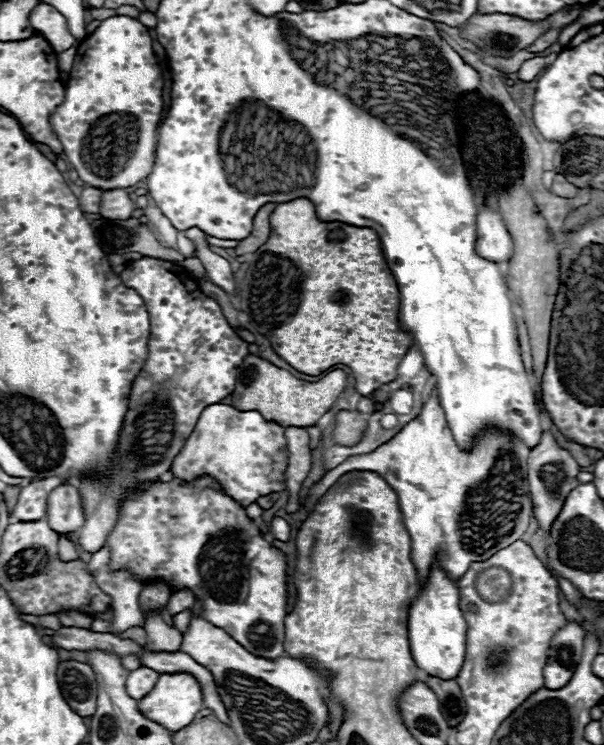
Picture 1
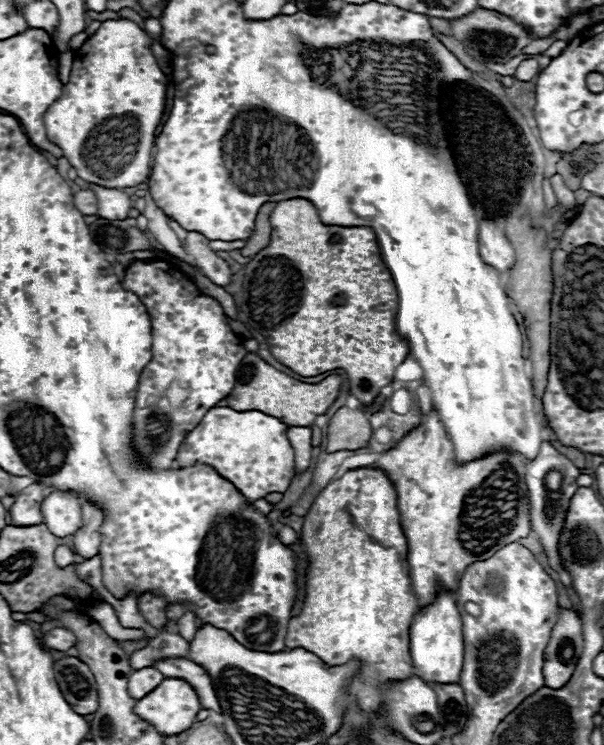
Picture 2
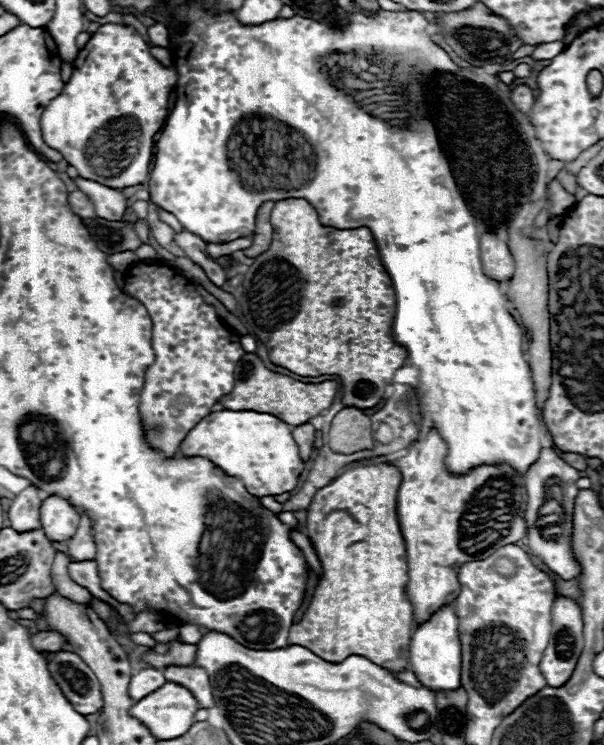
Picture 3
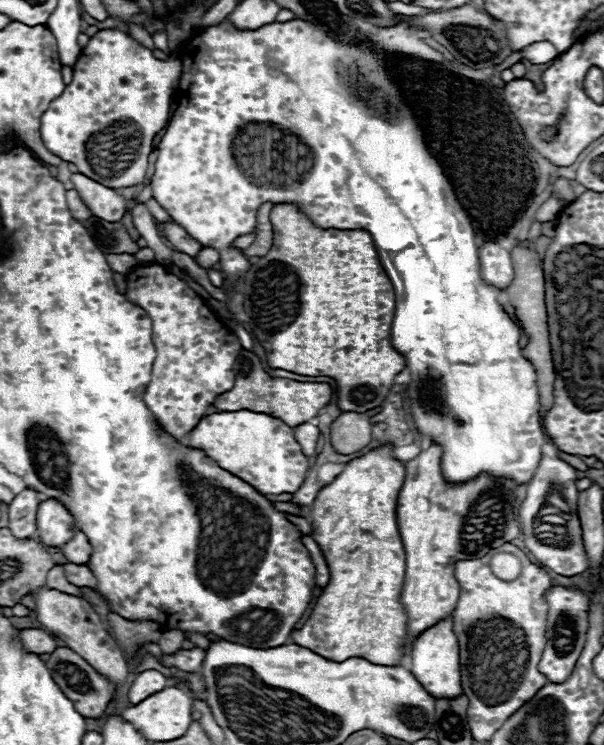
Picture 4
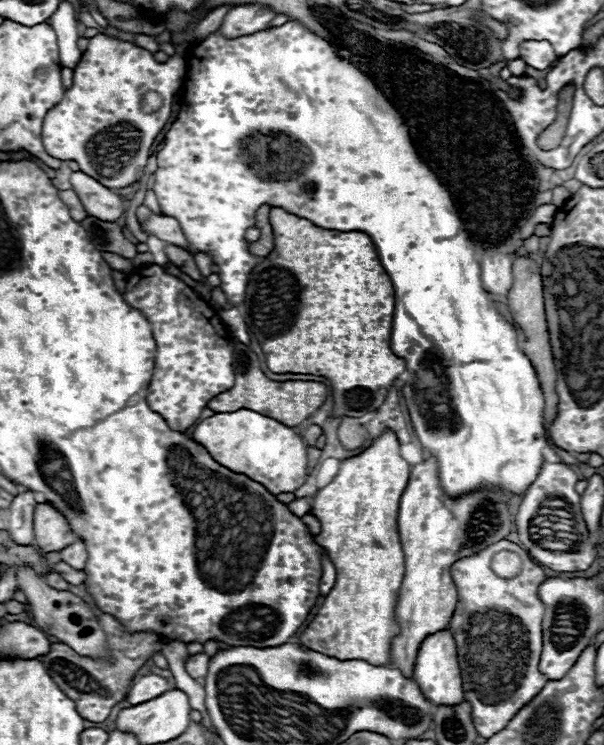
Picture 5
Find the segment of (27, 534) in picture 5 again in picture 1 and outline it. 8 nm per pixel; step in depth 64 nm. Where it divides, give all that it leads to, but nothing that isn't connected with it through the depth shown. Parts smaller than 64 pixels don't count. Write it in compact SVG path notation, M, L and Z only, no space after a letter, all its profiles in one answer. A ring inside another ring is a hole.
M32 480L20 490L18 502L12 510L12 518L18 522L36 522L46 516L48 492L44 492L40 480Z

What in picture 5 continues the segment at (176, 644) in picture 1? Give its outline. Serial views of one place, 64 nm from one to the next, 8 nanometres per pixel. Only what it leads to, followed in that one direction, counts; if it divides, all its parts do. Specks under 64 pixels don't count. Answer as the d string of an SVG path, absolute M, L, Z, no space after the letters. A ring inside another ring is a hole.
M194 654L188 658L186 662L186 672L198 680L198 678L204 678L208 674L208 664L210 664L210 658L206 654Z

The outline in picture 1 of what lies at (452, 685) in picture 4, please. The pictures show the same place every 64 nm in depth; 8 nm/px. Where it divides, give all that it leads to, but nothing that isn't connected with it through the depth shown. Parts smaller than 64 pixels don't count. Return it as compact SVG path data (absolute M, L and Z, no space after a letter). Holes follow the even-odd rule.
M434 564L430 570L428 586L420 592L418 600L410 608L408 616L408 640L410 652L420 670L428 676L454 680L464 664L466 654L466 620L458 606L460 594L456 584L452 584L446 574Z

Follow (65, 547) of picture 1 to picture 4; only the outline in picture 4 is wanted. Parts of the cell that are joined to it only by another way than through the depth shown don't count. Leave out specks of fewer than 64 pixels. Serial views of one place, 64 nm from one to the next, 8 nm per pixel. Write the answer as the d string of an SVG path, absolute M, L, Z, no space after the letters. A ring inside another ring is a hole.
M54 566L48 576L46 576L46 584L48 588L54 588L54 590L60 590L60 592L66 592L66 594L72 594L72 596L80 596L80 588L76 588L74 584L70 584L64 576L64 570L62 566Z

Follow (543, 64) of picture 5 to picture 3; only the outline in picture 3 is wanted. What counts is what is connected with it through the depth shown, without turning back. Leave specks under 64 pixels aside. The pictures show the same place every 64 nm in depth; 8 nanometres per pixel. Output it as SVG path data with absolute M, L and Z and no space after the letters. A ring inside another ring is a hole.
M546 42L546 44L538 44L532 52L534 60L552 60L554 56L558 56L564 50L564 46L560 42Z

